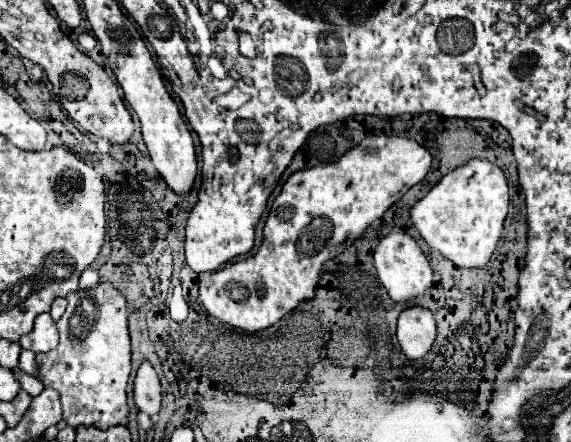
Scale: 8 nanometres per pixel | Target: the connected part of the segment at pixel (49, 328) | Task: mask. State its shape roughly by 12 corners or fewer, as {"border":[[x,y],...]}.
{"border":[[39,314],[33,330],[19,340],[33,352],[59,344],[51,314]]}

